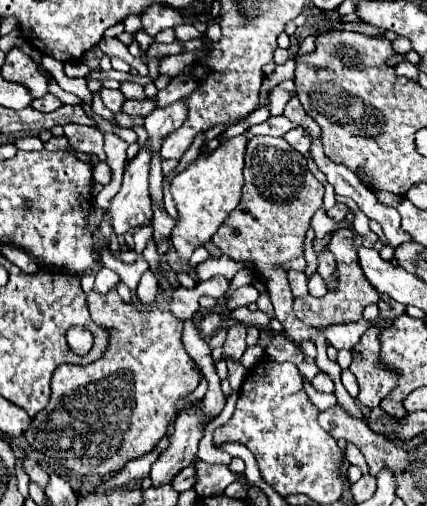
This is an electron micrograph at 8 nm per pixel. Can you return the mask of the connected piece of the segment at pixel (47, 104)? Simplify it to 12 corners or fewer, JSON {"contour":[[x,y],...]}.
{"contour":[[54,94],[32,102],[32,108],[54,112],[62,106]]}

